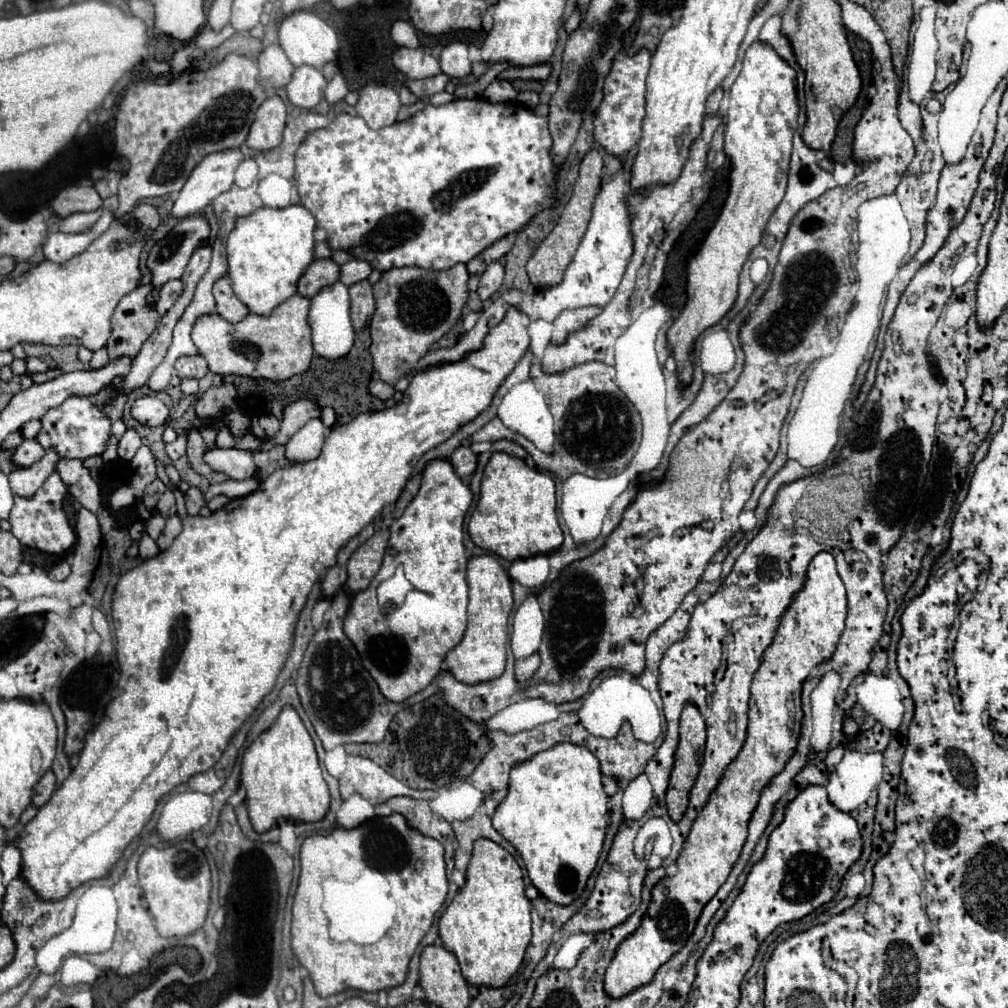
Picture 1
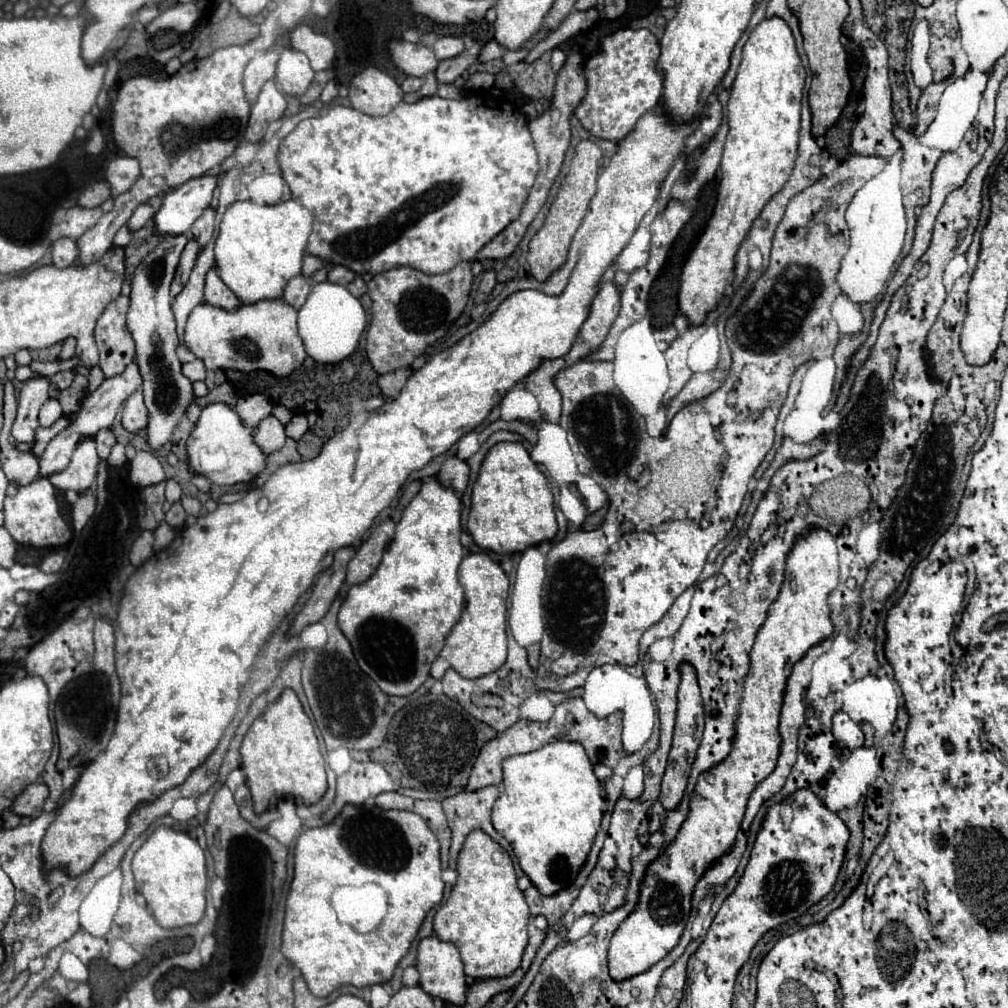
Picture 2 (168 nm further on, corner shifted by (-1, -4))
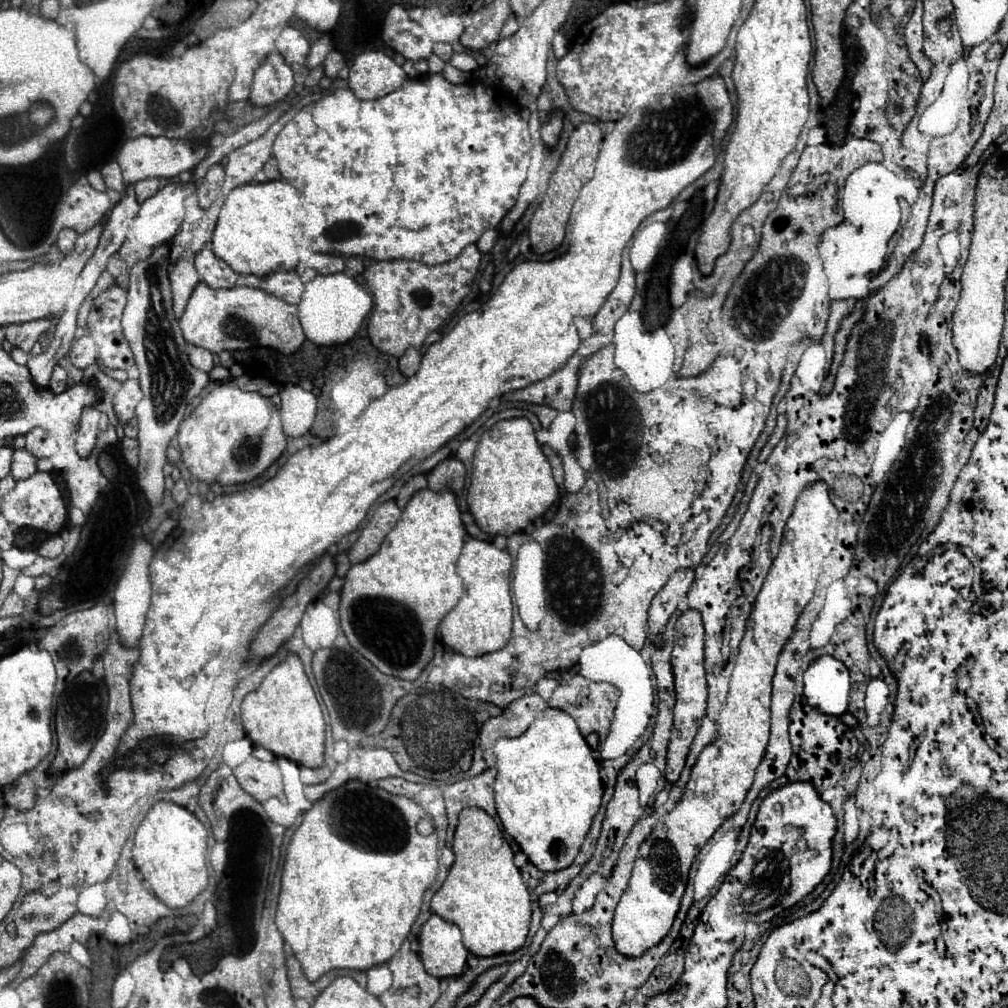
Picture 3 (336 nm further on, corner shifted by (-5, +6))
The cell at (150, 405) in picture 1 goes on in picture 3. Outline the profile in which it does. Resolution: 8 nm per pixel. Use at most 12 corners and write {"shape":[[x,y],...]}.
{"shape":[[139,380],[123,382],[113,404],[123,424],[135,416],[141,402]]}

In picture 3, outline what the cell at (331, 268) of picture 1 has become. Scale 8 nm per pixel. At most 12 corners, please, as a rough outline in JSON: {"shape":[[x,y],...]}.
{"shape":[[295,270],[265,278],[245,276],[245,284],[263,288],[287,304],[299,304],[305,284]]}

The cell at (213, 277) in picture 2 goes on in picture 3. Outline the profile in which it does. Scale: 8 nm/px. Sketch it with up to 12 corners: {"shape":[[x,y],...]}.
{"shape":[[211,246],[195,256],[201,280],[211,288],[235,288],[235,274]]}

